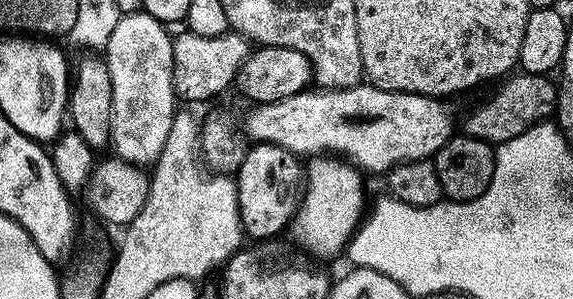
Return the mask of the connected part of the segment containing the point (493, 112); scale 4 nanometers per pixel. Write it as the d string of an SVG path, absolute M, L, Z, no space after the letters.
M519 72L504 79L499 87L485 102L475 107L462 119L461 128L464 135L475 137L492 146L498 146L524 133L536 123L548 119L554 113L556 83L544 73Z

